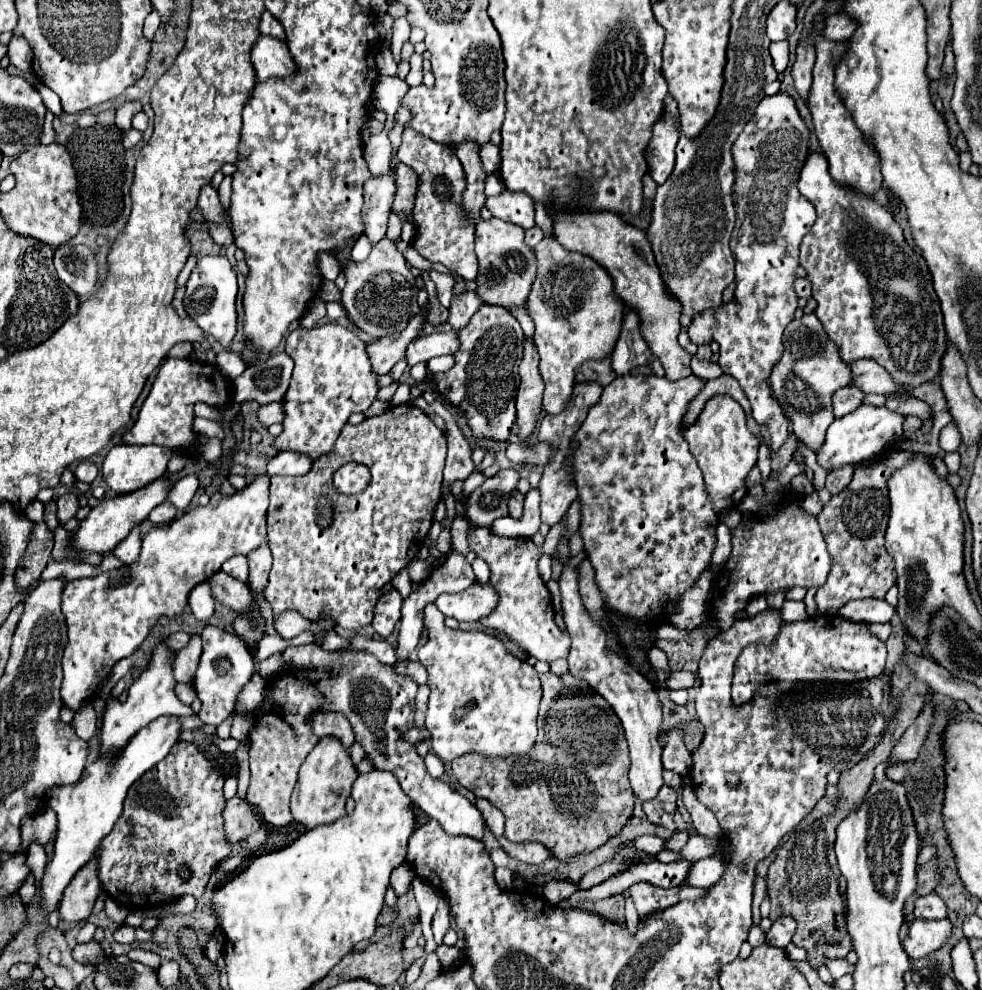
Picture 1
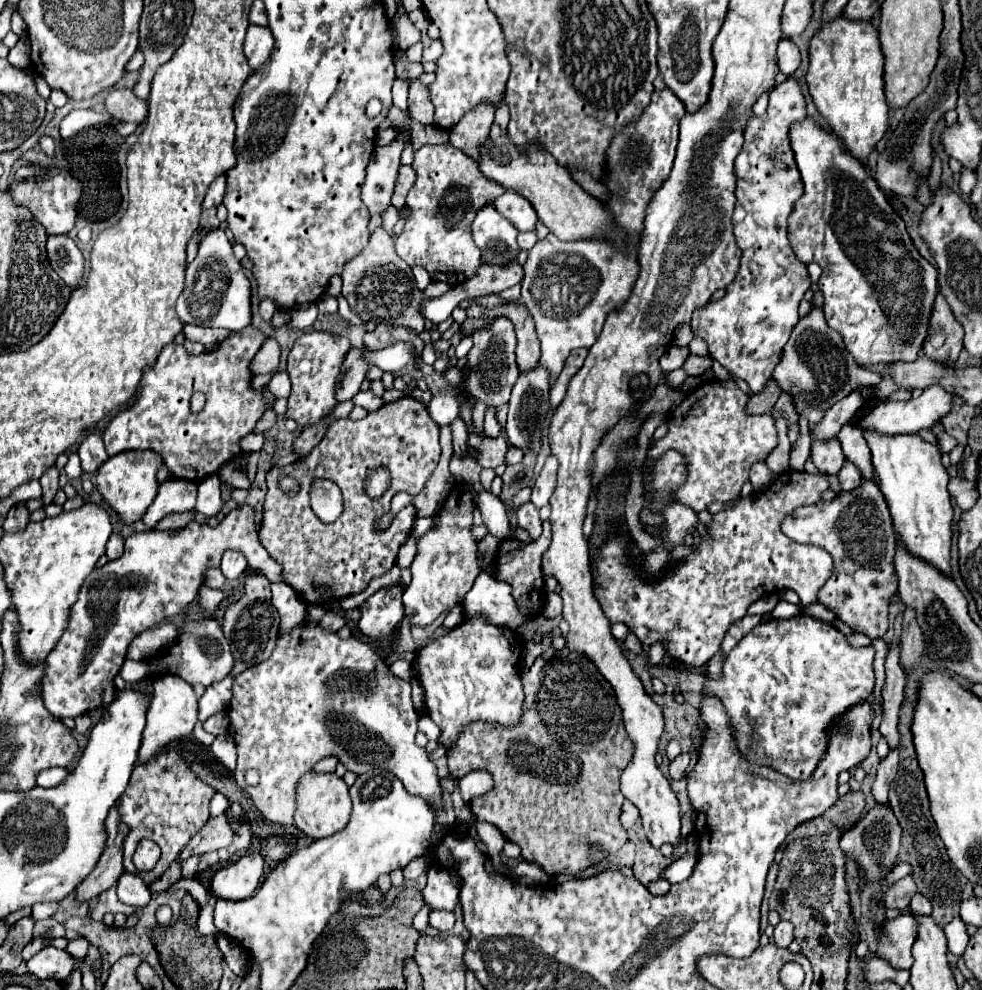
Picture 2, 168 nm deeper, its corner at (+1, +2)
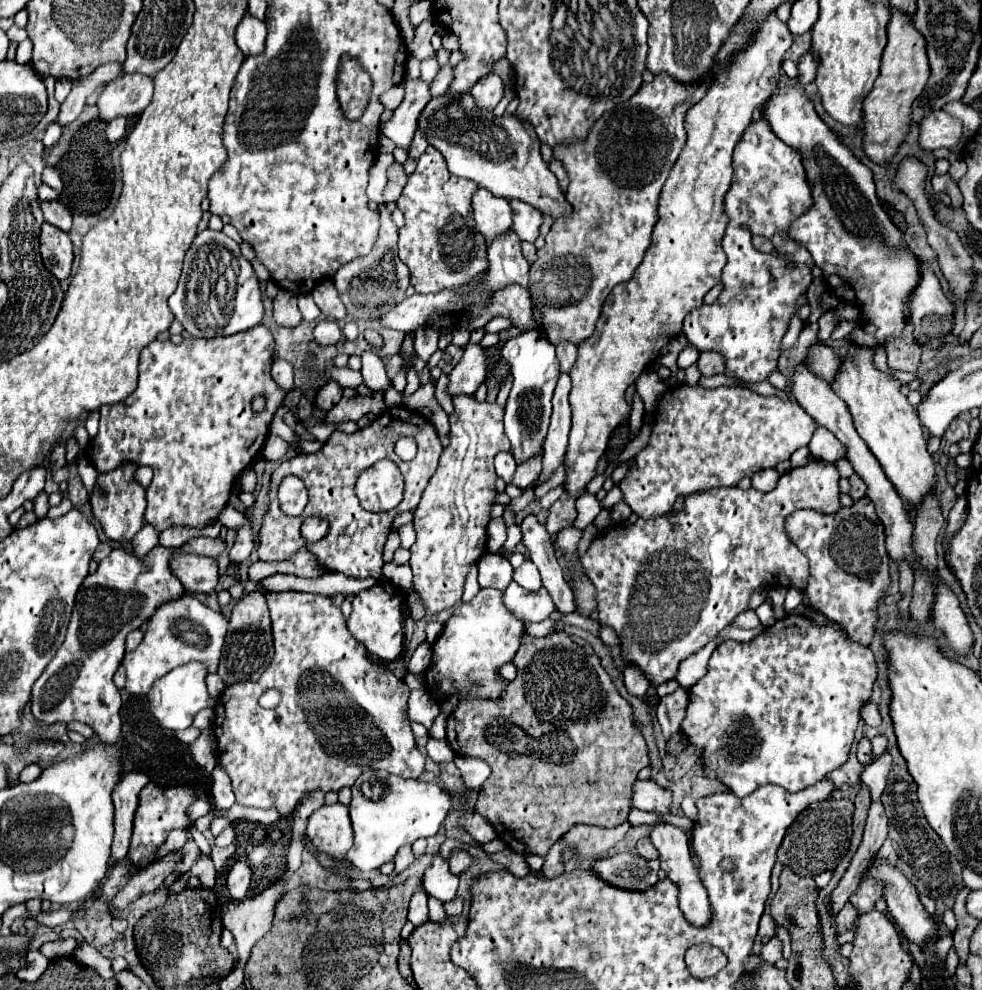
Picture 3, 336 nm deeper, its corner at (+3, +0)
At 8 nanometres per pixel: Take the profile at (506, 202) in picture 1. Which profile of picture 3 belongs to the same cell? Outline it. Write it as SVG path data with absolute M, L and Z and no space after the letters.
M510 201L510 205L514 213L514 231L522 241L534 243L538 237L538 229L542 225L542 213L538 213L538 209L522 201Z

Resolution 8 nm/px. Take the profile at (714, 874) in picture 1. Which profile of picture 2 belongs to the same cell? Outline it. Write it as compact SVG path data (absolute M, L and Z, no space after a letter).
M694 851L686 853L682 859L674 861L668 869L664 869L662 877L668 879L670 883L682 883L682 881L686 881L692 875L696 863L698 863L698 853L694 853Z

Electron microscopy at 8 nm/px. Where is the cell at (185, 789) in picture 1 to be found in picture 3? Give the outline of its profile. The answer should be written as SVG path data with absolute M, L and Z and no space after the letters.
M154 783L142 789L140 793L140 805L136 809L134 817L134 835L130 841L130 861L138 863L140 867L146 867L152 863L152 853L166 841L166 835L172 829L178 827L188 827L188 807L190 803L196 801L196 793L192 787L168 787L160 789Z

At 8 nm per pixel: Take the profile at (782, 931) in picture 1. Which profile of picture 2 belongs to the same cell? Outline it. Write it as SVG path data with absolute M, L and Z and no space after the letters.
M780 921L778 925L776 925L776 931L774 931L774 943L778 945L778 947L788 947L790 943L792 943L792 923L788 923L788 921Z

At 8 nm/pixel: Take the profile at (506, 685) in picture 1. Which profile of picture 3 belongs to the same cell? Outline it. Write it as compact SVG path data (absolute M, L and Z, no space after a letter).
M480 589L472 601L456 605L452 617L444 625L442 635L434 643L434 657L424 675L428 691L436 699L450 697L456 691L460 691L460 697L472 695L472 697L496 699L506 687L504 681L498 681L496 669L502 663L512 661L520 645L522 633L524 633L524 623L518 621L518 617L514 617L506 609L502 601L502 591Z

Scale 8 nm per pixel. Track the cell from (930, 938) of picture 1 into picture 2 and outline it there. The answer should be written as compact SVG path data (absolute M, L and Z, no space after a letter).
M904 913L884 923L886 935L880 939L878 957L890 961L892 967L912 967L912 943L916 941L916 919L912 913Z

